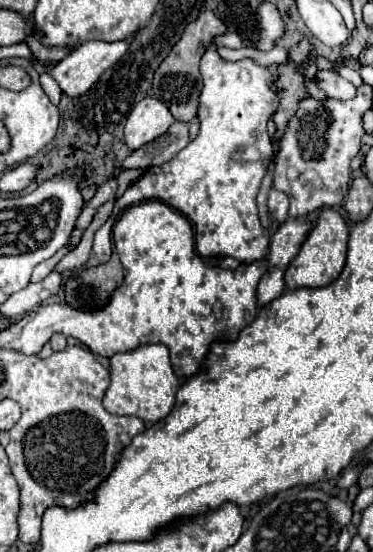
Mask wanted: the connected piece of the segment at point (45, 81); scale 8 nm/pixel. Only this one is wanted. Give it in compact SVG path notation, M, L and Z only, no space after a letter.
M41 73L41 77L39 77L39 83L41 83L43 91L47 93L47 97L51 99L51 103L59 105L59 85L55 83L55 79L53 79L51 75L43 75L43 73Z

